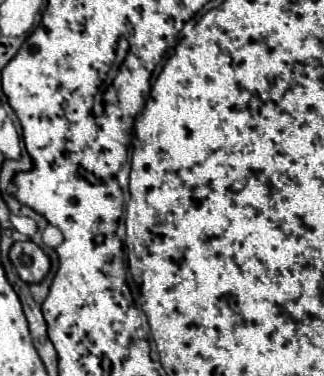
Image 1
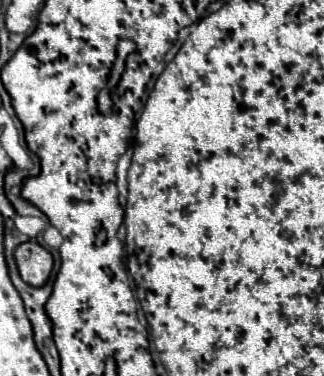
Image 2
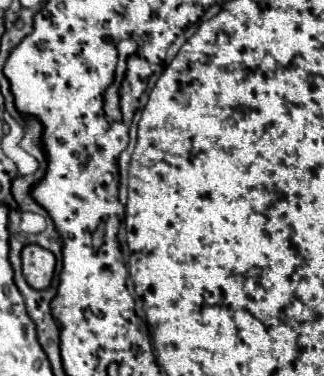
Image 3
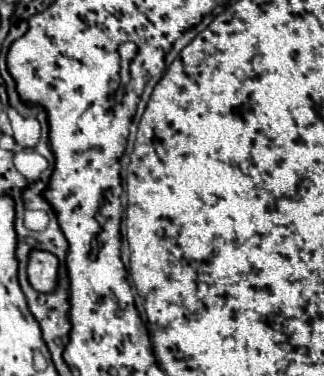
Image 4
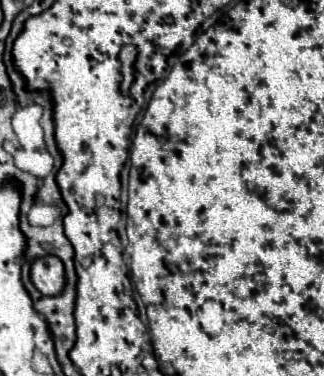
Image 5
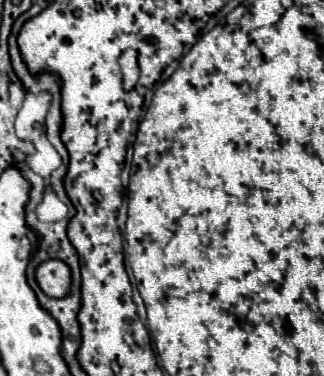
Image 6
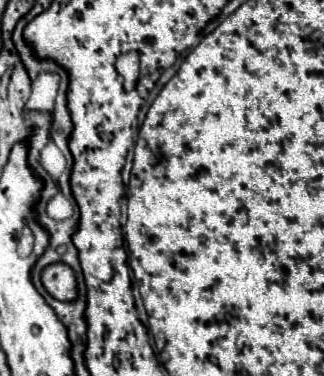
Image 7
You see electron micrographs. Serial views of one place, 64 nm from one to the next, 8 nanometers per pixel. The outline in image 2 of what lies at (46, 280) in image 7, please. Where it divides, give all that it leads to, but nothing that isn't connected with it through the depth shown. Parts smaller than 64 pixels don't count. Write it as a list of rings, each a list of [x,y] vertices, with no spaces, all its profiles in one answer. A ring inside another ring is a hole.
[[[30,240],[30,242],[20,244],[14,256],[18,262],[20,276],[26,284],[32,284],[32,286],[46,284],[52,272],[52,264],[54,264],[52,254],[46,248],[42,248],[36,240]]]

